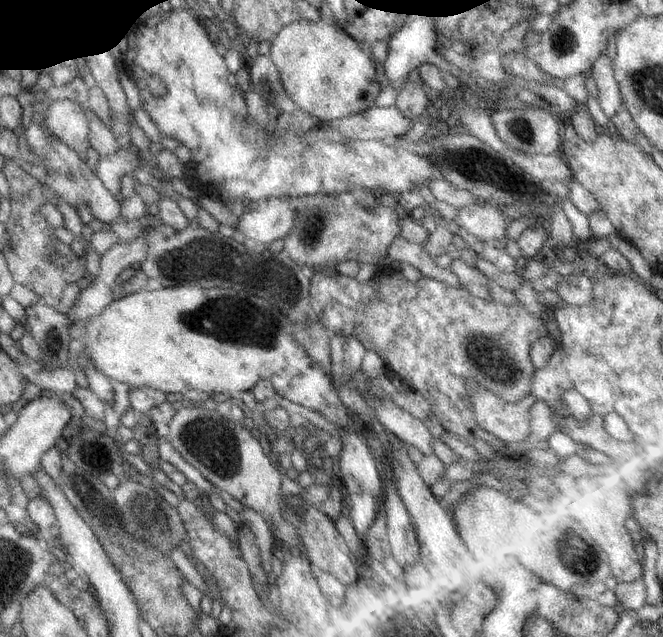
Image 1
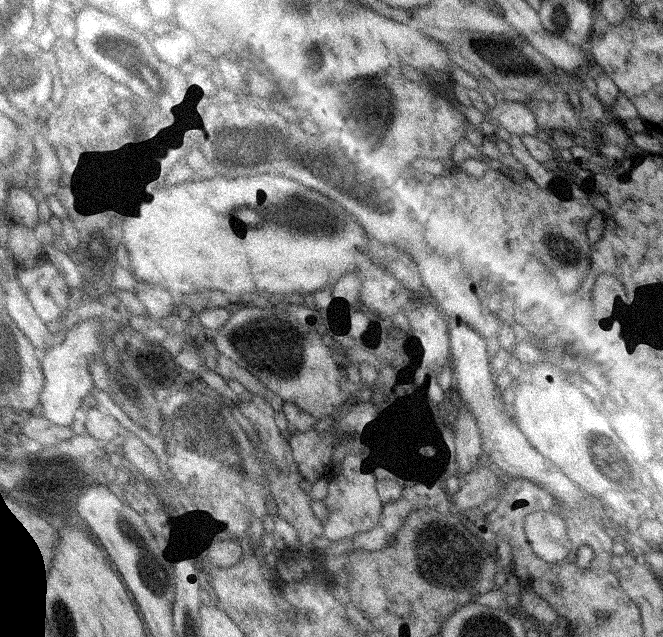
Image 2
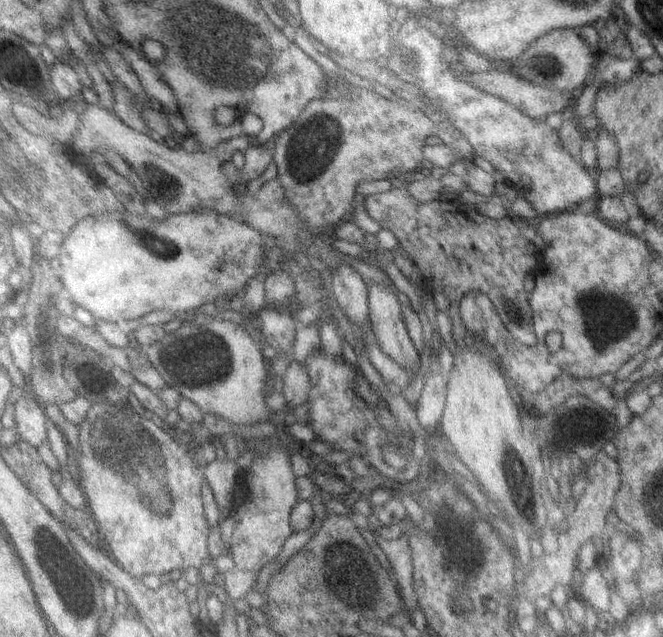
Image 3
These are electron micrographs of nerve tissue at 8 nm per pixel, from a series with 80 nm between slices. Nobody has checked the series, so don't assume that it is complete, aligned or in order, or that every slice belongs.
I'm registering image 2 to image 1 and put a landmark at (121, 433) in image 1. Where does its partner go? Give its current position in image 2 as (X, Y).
(174, 343)

